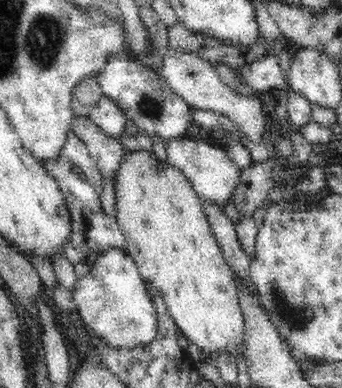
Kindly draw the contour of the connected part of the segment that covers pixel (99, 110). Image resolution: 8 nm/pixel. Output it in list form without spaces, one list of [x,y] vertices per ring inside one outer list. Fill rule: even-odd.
[[[102,97],[97,101],[95,107],[86,115],[89,122],[97,127],[97,130],[105,132],[114,140],[121,139],[127,125],[127,119],[121,109],[113,102]]]

